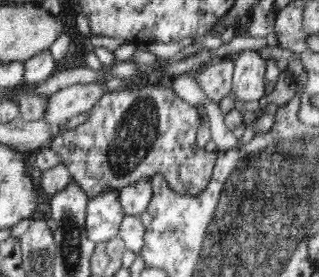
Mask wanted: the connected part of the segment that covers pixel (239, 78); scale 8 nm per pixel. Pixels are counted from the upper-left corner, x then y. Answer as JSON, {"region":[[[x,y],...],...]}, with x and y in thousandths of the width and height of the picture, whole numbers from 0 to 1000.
{"region":[[[803,181],[755,184],[727,202],[734,267],[727,314],[749,365],[815,365],[831,339],[834,220]]]}

